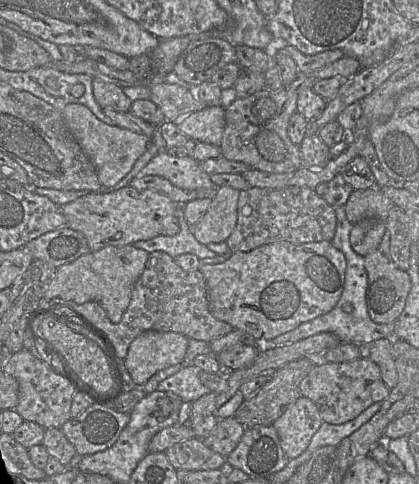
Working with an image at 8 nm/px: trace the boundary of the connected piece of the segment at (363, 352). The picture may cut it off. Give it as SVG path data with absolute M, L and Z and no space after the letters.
M389 338L377 339L359 345L360 356L376 363L389 389L398 382L398 372L392 356L392 342Z

